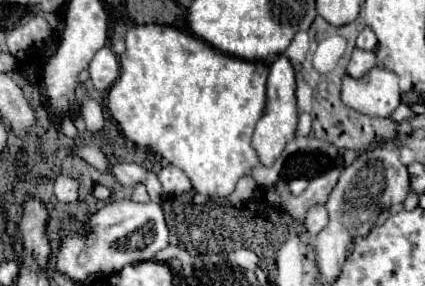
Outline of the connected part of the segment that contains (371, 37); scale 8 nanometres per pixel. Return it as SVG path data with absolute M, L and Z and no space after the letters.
M366 26L366 28L360 32L360 36L358 36L358 40L356 40L356 46L358 46L358 48L364 48L364 50L376 50L376 46L378 46L376 34Z

